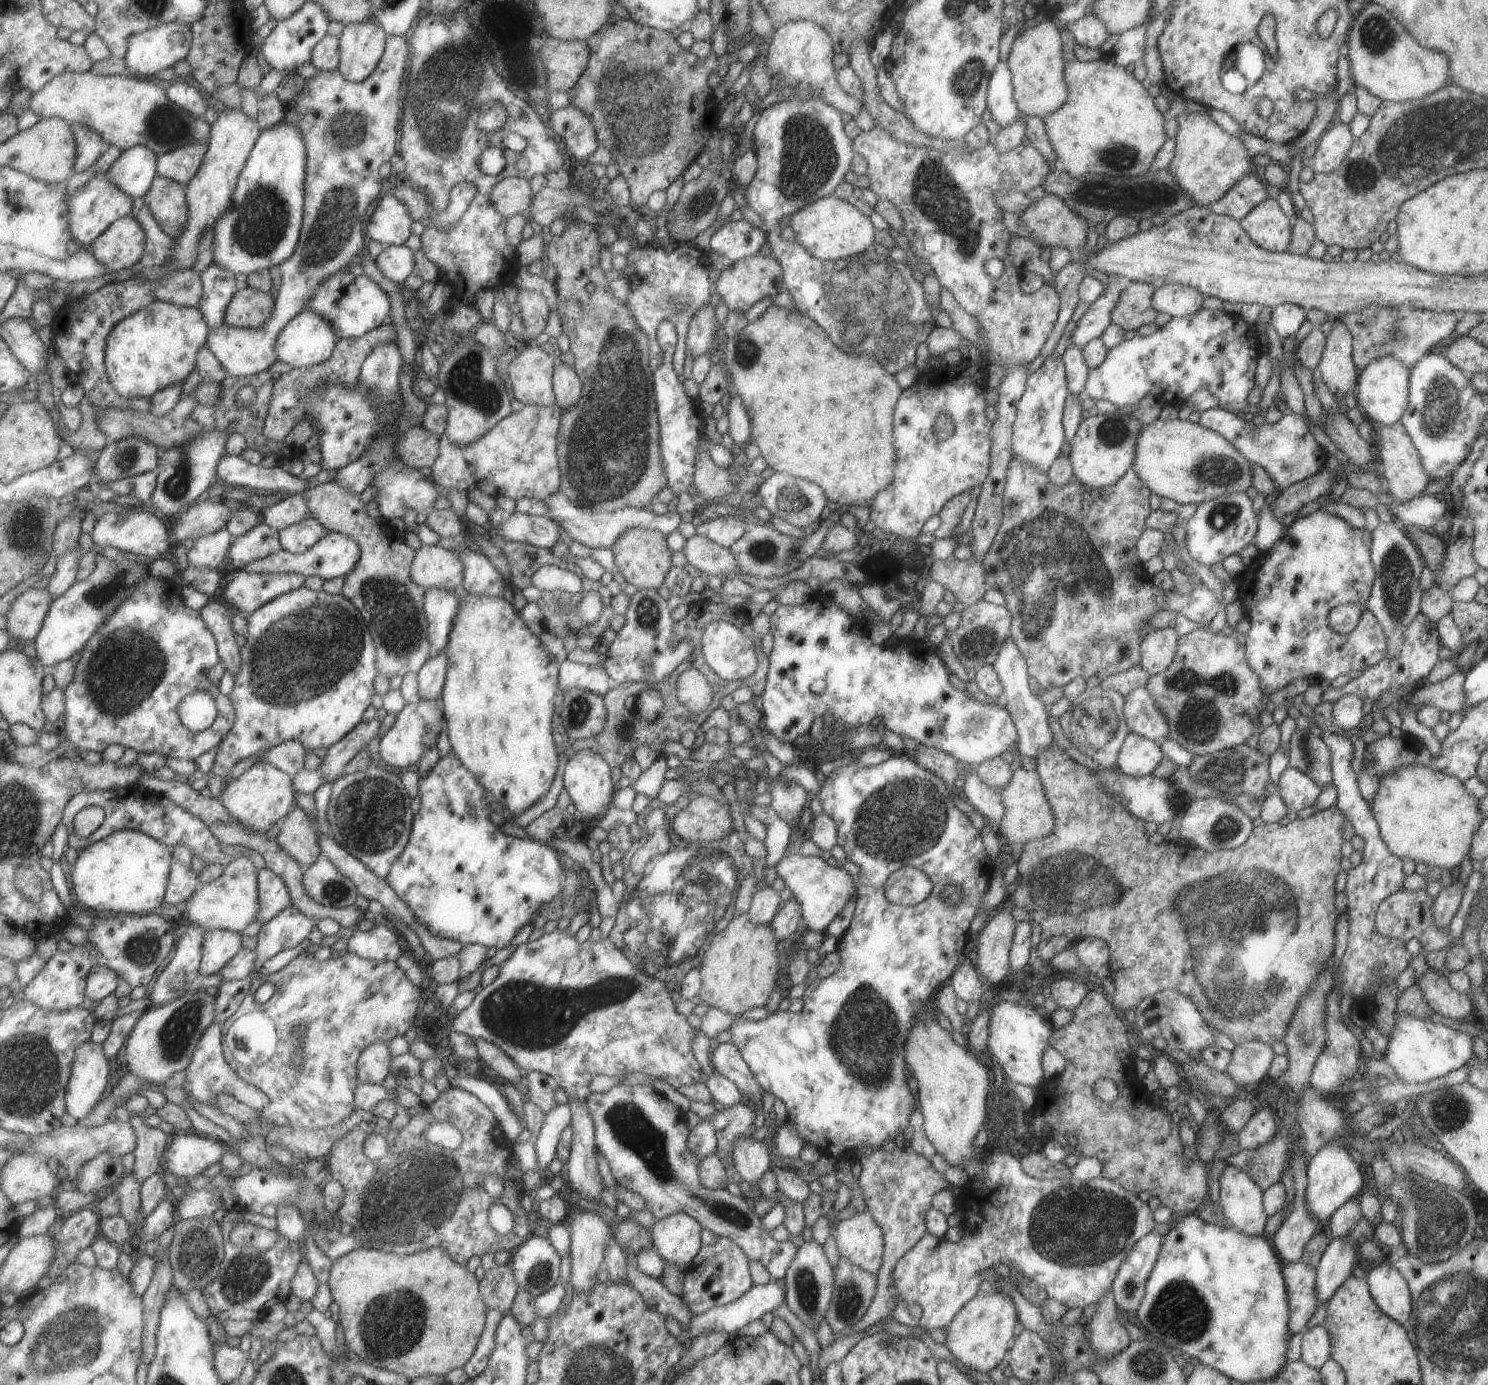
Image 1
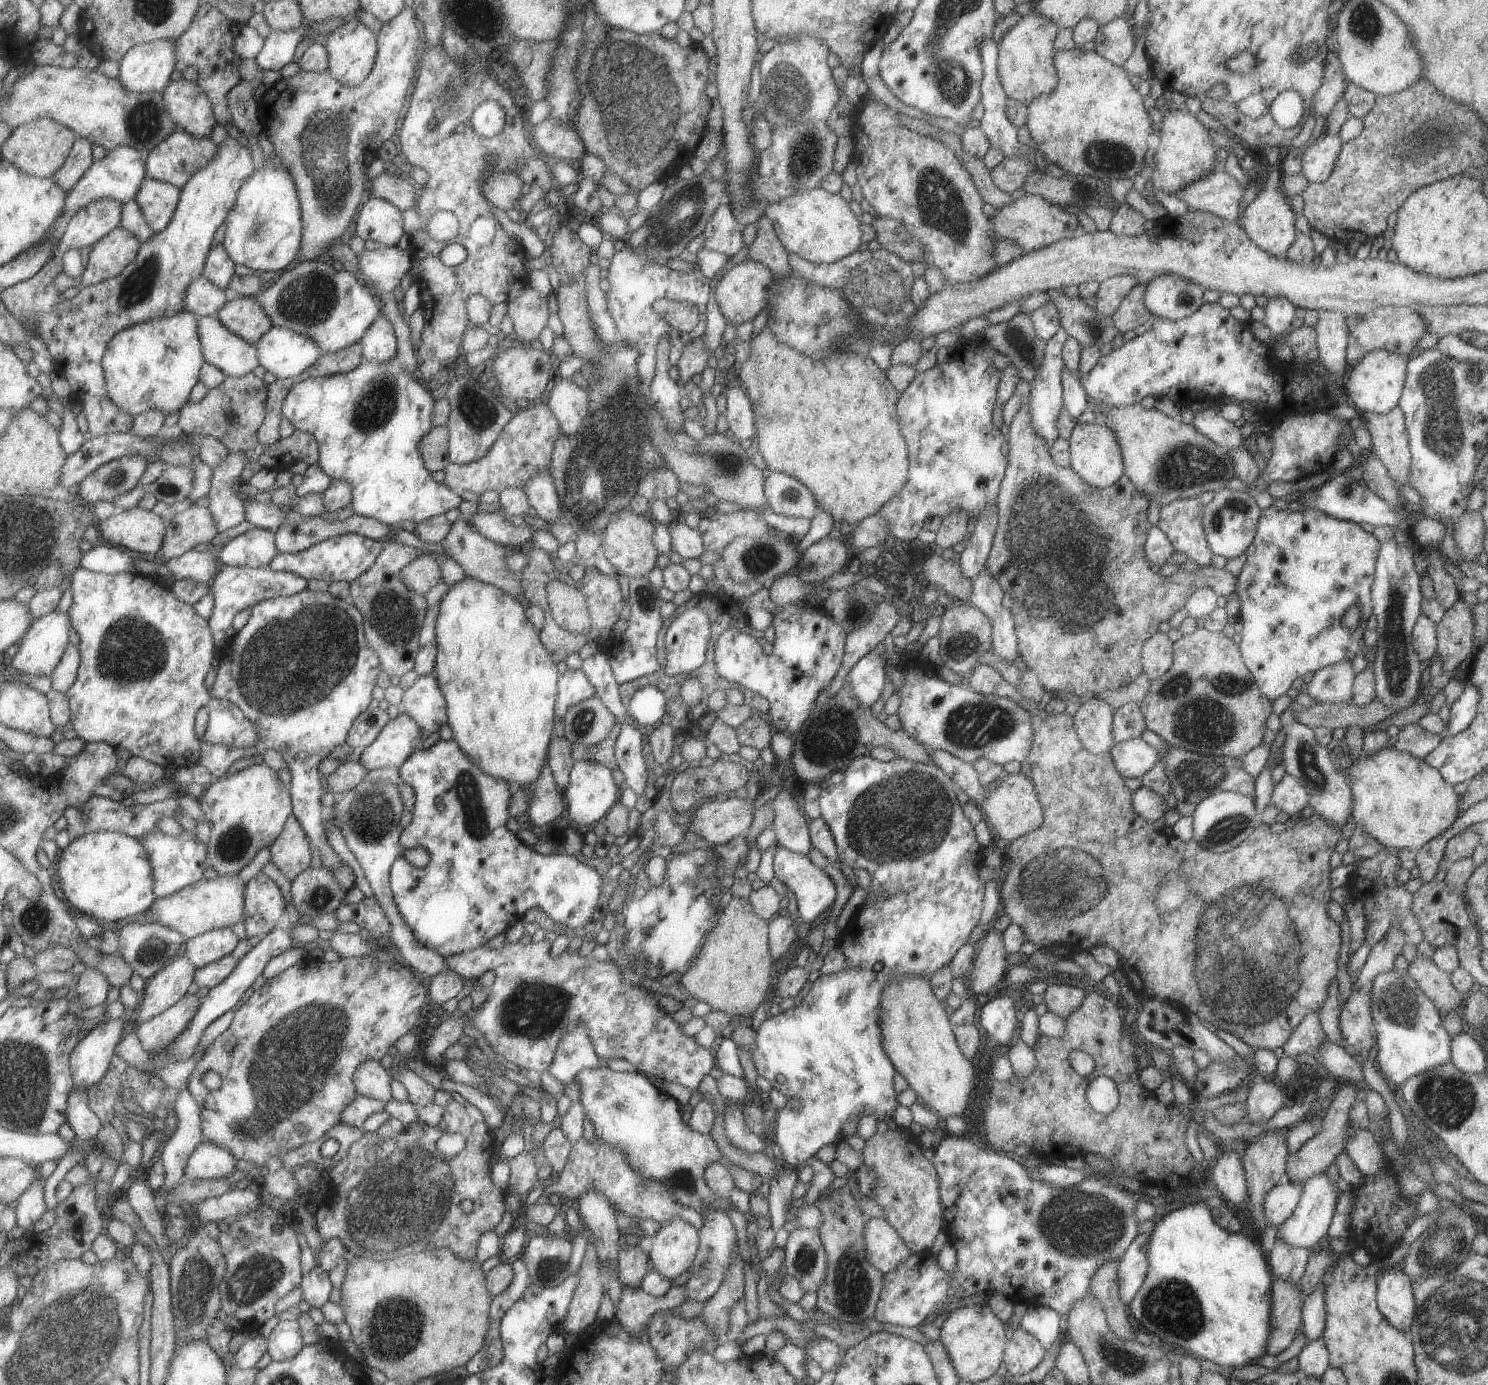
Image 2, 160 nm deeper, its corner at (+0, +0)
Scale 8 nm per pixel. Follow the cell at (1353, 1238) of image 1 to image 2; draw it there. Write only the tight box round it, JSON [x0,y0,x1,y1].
[1301,1280,1325,1342]

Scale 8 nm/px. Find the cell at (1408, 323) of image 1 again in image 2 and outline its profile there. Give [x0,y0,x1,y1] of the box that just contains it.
[1345,306,1427,367]

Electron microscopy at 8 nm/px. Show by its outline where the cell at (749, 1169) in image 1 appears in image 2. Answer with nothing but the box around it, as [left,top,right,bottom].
[724,1102,769,1154]

